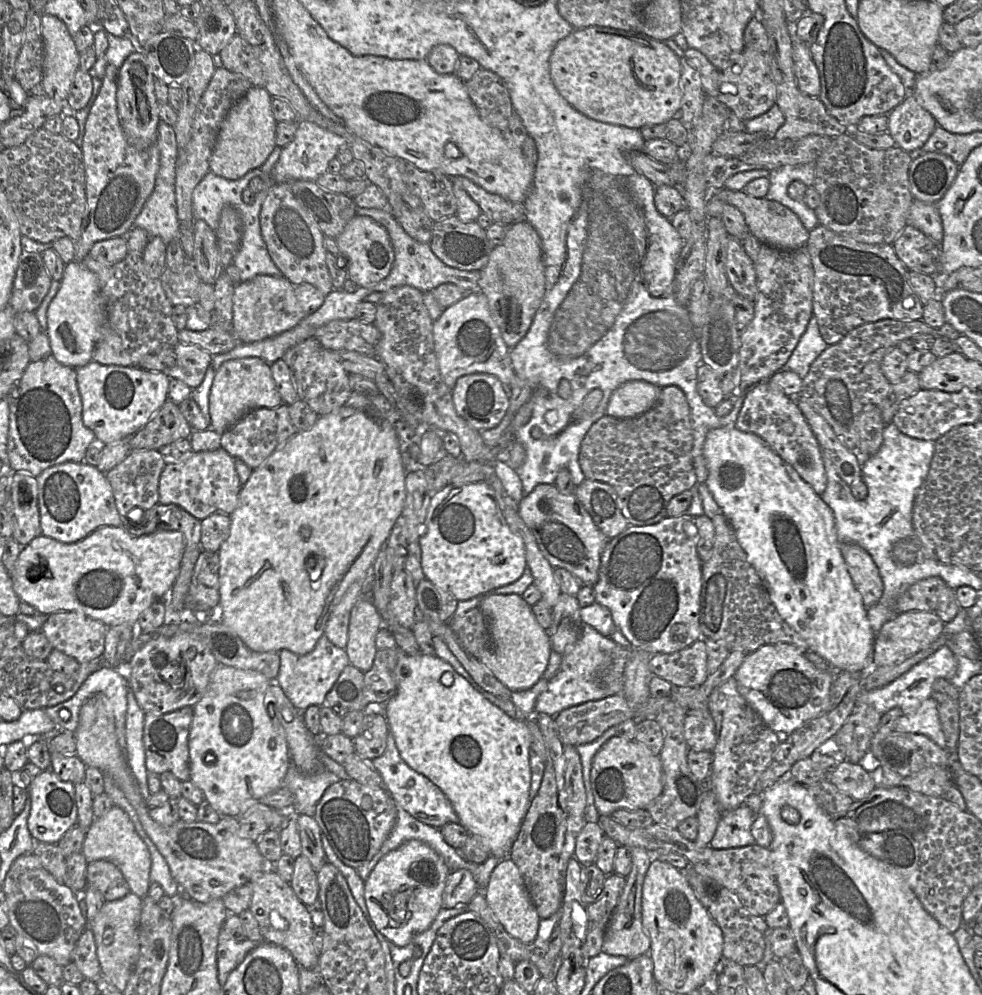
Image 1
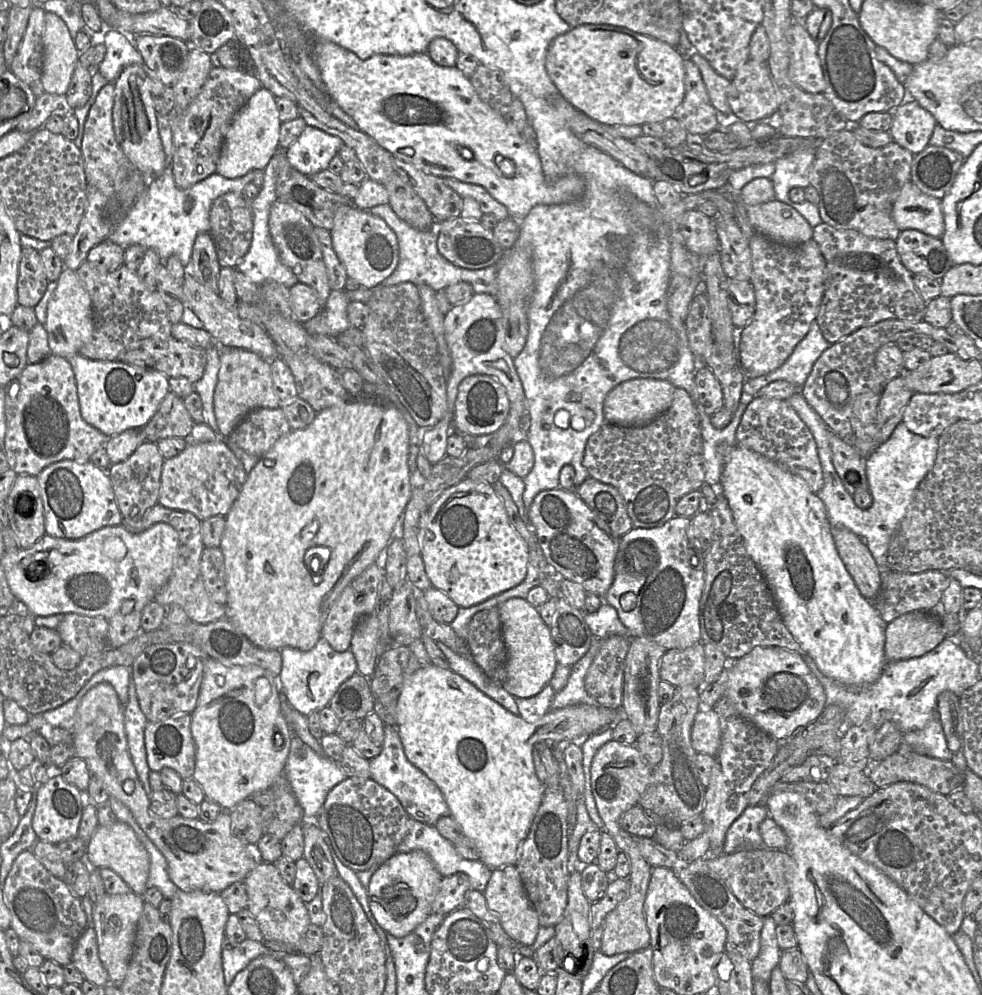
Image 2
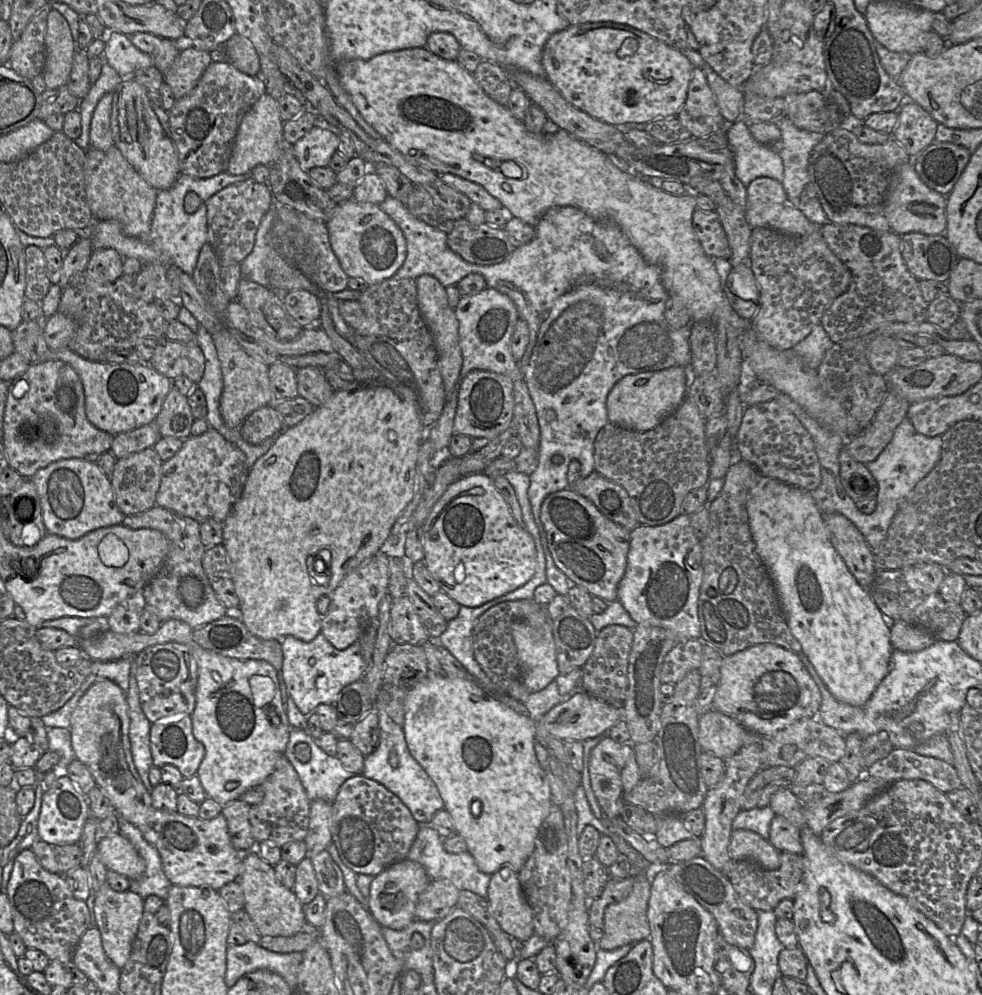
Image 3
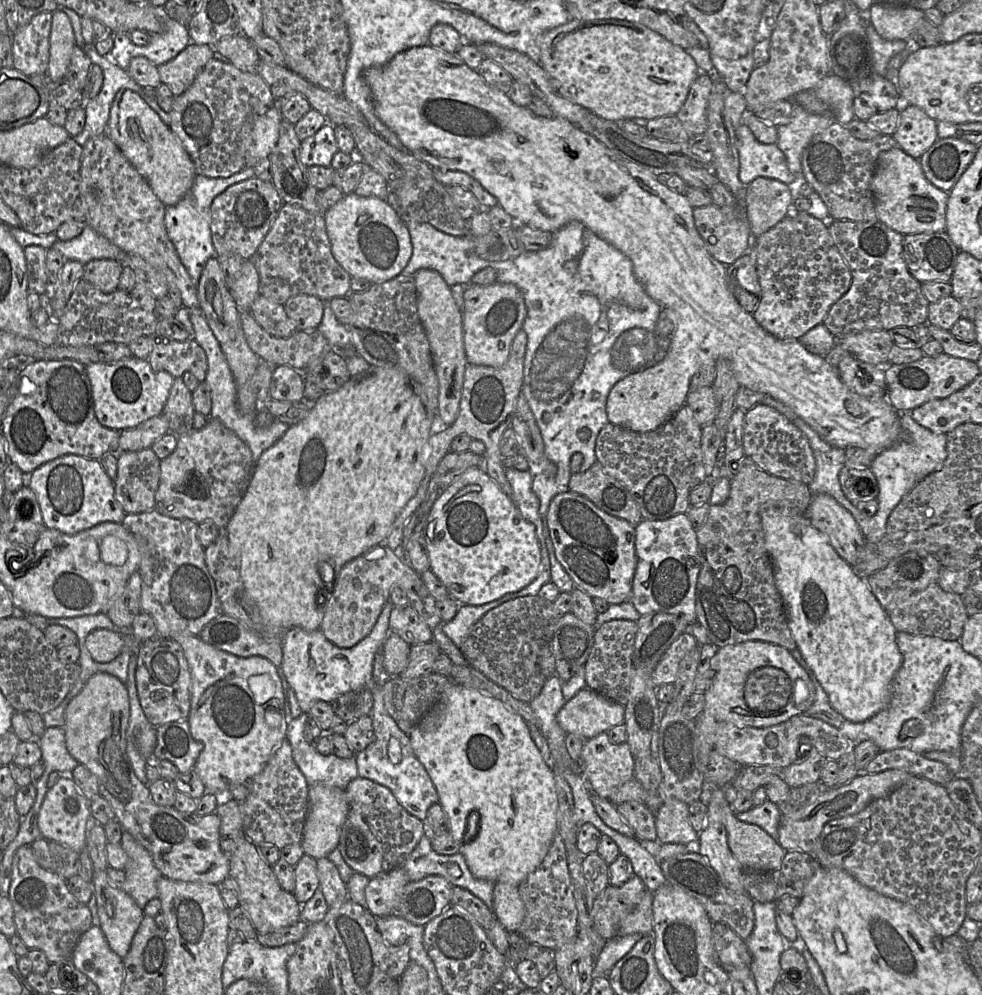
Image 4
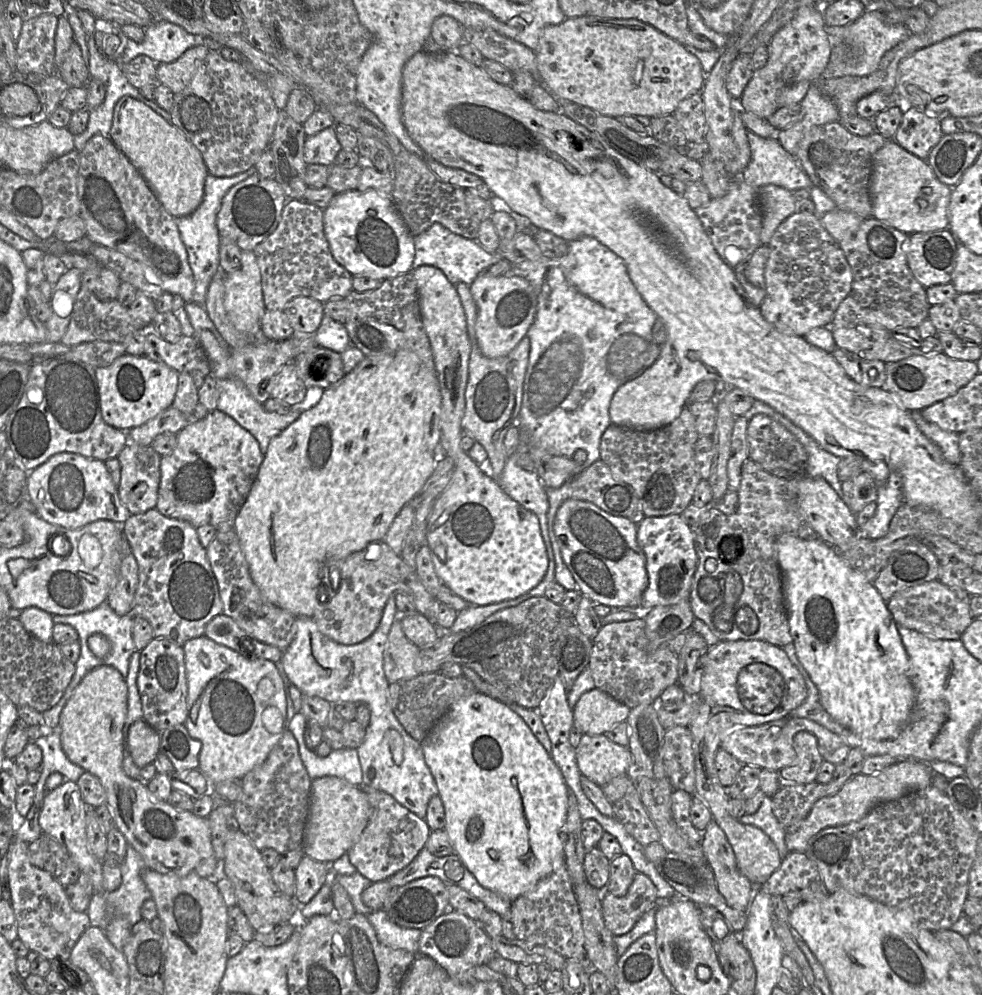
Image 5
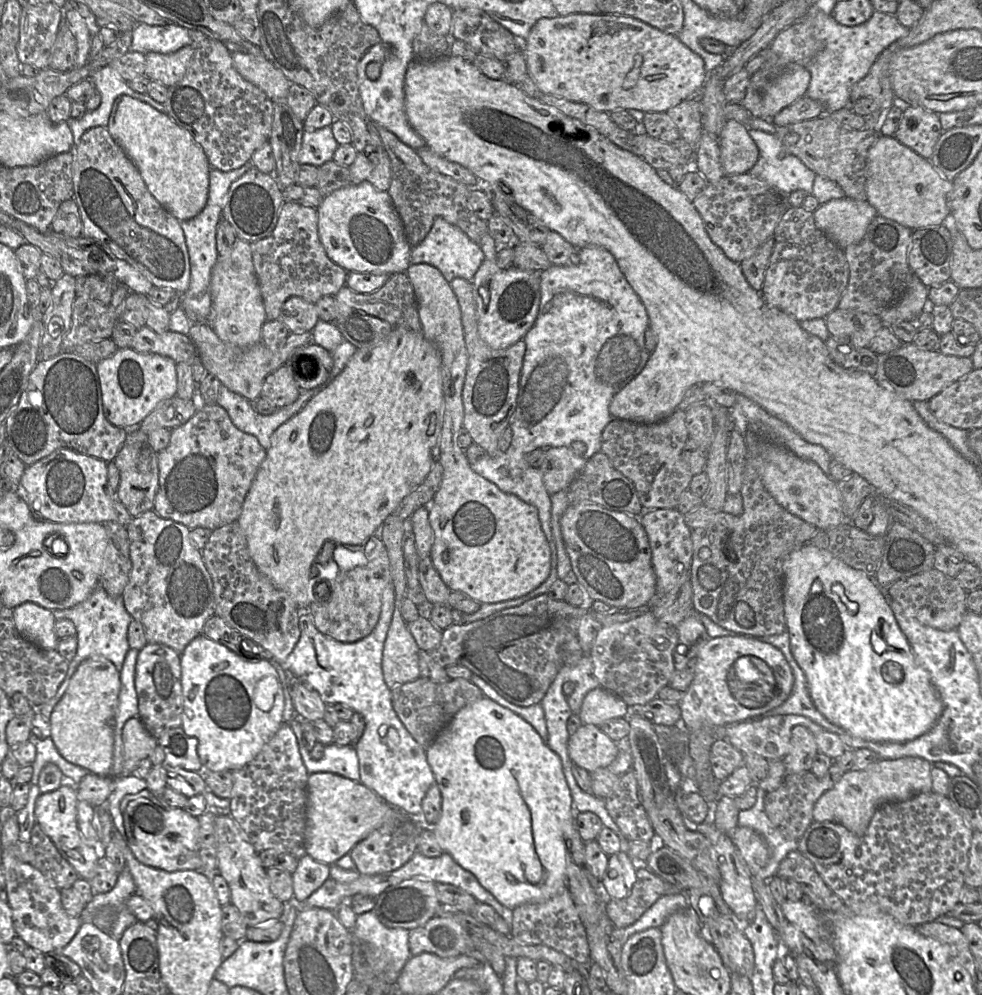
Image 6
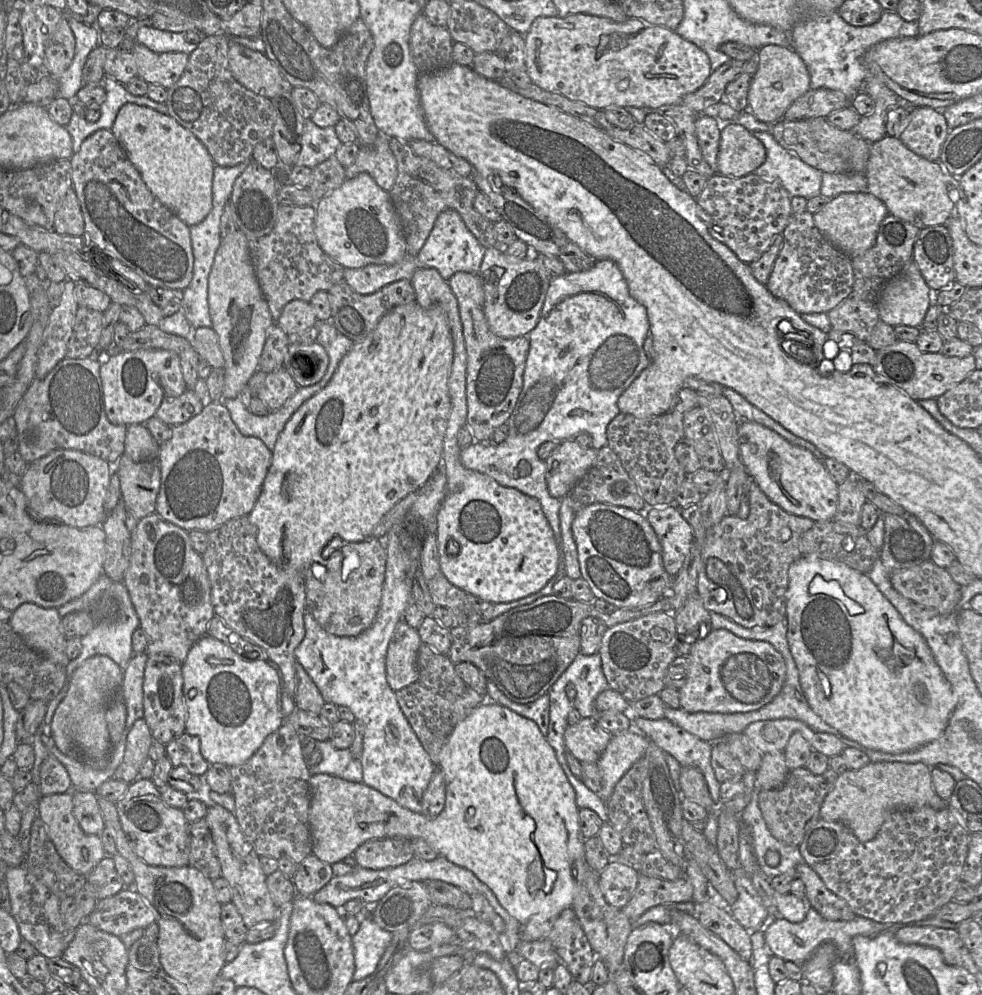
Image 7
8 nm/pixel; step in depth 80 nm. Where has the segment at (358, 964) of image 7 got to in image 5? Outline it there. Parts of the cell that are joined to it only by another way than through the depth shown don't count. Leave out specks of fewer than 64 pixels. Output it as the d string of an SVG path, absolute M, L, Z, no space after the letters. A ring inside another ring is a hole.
M383 910L372 911L366 916L382 944L392 949L406 950L415 957L419 956L418 941L422 930L401 927L391 922Z

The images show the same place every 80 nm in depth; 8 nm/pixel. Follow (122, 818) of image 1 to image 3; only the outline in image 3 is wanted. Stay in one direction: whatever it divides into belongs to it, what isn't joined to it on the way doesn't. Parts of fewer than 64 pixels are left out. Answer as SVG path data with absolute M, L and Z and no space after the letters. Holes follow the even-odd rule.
M120 833L100 838L96 853L108 870L117 872L129 880L139 879L146 869L145 860Z

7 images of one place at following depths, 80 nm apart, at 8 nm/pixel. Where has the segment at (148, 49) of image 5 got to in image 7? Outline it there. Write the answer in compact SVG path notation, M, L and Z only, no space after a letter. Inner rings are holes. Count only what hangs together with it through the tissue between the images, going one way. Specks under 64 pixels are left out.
M145 25L138 29L136 42L155 53L182 52L188 55L199 45L187 42L183 32L170 32Z

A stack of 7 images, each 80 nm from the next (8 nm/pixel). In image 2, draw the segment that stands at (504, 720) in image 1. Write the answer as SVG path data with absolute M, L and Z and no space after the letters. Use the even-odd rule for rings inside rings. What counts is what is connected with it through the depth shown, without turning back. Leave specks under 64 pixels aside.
M430 663L405 680L398 697L396 728L407 759L438 786L450 815L461 825L464 835L475 842L480 860L493 870L516 865L519 849L542 801L544 783L535 771L532 757L534 745L537 742L579 742L613 727L621 716L621 711L600 704L579 704L550 709L536 722L527 722L506 710L461 675Z

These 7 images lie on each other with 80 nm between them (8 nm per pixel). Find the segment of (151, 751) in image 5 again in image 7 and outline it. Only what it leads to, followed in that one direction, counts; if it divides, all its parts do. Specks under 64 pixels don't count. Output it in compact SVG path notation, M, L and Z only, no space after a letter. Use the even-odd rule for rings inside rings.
M143 718L137 719L126 739L123 760L111 779L131 783L139 776L140 768L149 756L149 749L153 741L150 729Z

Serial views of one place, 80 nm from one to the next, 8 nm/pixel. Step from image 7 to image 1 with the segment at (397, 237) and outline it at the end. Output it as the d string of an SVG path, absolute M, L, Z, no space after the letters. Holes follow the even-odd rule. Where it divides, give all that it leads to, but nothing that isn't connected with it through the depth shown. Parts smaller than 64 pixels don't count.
M356 214L335 241L347 261L348 278L359 287L369 287L389 275L395 259L392 242L387 230L372 218Z

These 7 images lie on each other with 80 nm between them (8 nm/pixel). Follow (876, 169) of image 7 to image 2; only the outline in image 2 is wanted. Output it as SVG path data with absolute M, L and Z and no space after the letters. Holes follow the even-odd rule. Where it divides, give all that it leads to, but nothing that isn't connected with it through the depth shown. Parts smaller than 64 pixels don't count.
M911 181L901 188L892 217L901 231L914 229L936 238L944 233L941 199L923 193Z

